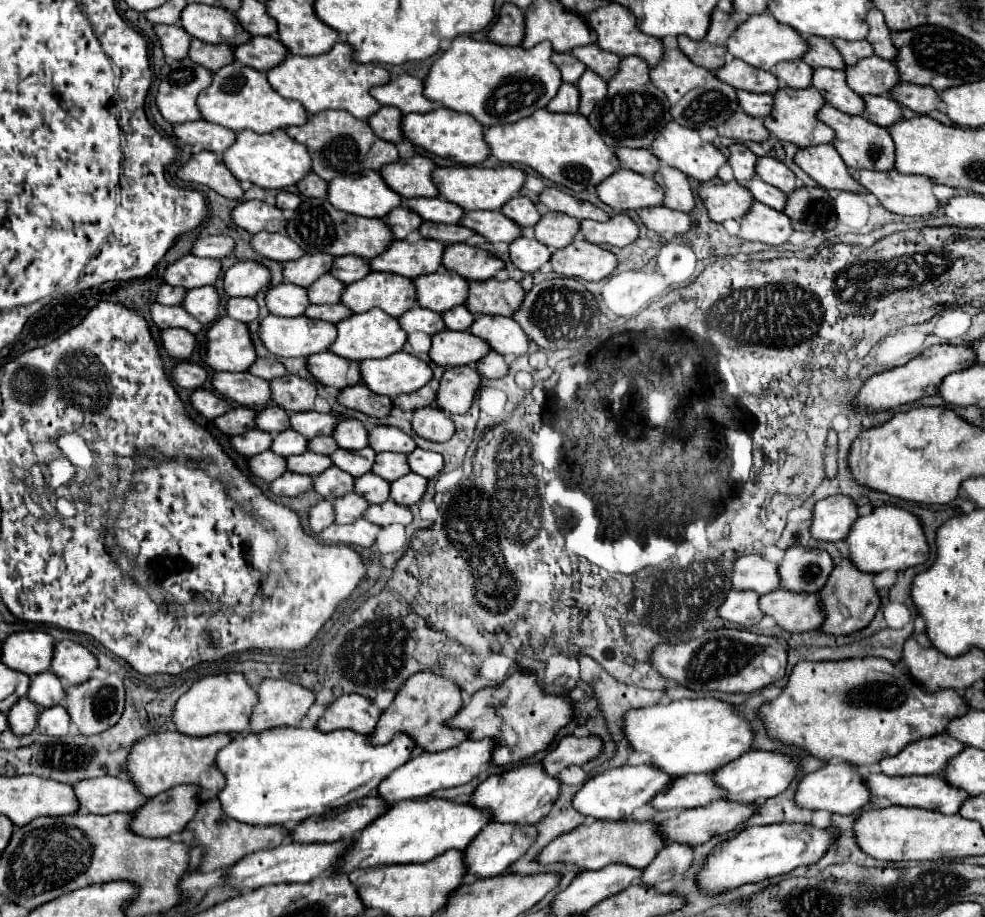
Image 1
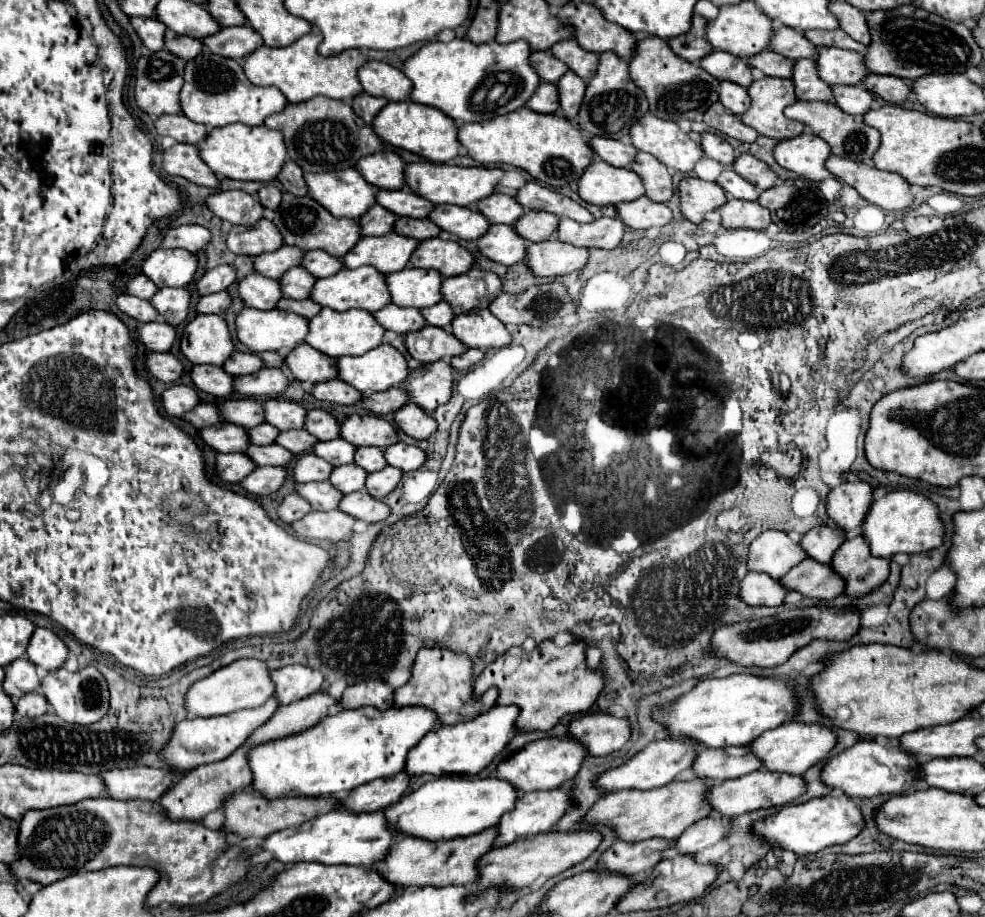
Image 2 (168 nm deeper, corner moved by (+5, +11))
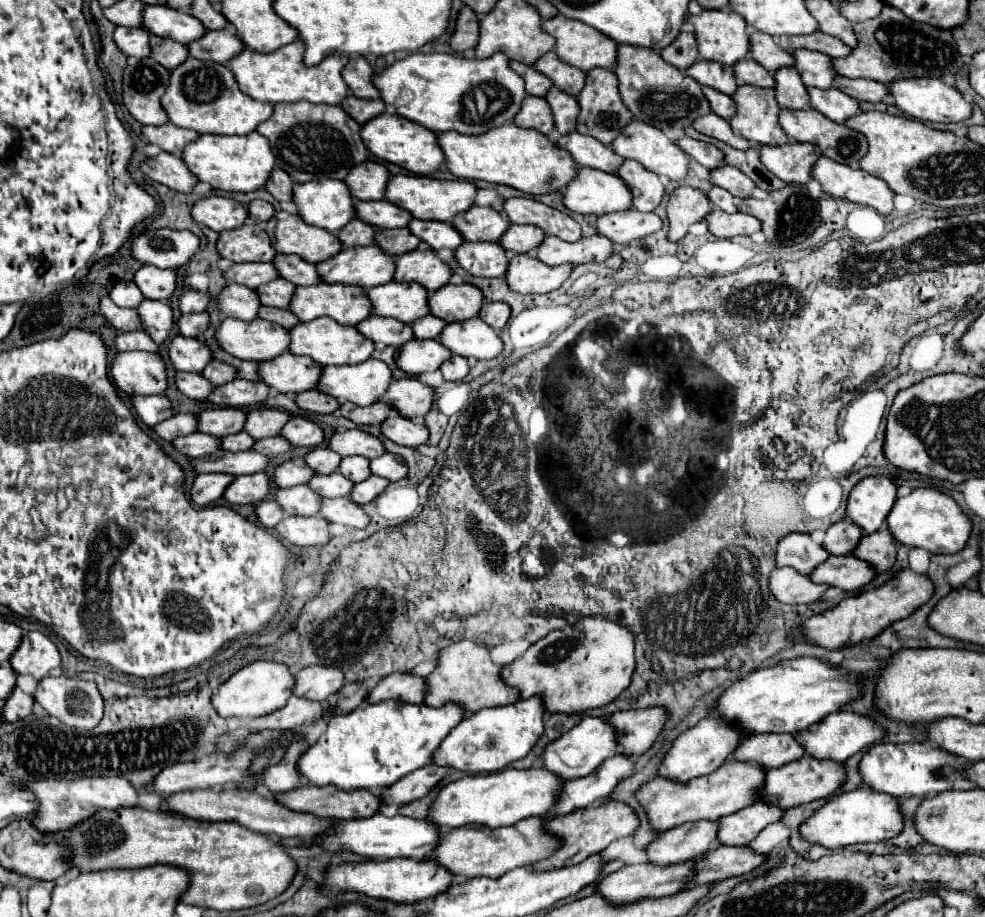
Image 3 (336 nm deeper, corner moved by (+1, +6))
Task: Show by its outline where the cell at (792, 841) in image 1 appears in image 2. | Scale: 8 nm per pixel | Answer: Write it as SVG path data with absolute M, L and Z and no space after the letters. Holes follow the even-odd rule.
M823 796L803 804L787 804L777 814L765 816L765 820L757 820L753 824L753 834L767 844L777 842L781 850L791 850L797 856L805 856L833 844L849 842L861 832L861 828L863 828L863 816L855 800L847 796L839 796L839 798Z

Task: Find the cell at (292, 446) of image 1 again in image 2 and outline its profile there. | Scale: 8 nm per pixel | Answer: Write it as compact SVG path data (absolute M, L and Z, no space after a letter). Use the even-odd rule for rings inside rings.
M259 424L255 428L249 428L249 438L251 438L251 444L257 444L257 446L267 446L267 444L273 444L273 440L277 440L277 436L281 434L279 428L273 428L271 424Z

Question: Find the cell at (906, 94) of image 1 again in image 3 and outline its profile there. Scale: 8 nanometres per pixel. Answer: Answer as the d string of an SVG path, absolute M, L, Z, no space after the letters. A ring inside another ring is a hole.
M835 77L835 87L841 89L843 93L847 93L849 97L857 99L857 101L871 101L871 103L879 103L889 99L889 91L885 85L877 83L877 81L869 81L869 79L849 79L849 77Z

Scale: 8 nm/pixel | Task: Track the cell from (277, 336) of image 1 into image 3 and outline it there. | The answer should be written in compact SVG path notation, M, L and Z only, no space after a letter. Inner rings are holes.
M223 319L215 331L215 339L229 355L249 361L273 359L289 347L289 331L263 319Z

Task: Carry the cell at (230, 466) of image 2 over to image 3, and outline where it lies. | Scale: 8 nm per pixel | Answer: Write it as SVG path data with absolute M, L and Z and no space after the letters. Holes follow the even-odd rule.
M205 473L205 475L197 475L191 487L191 499L195 505L199 507L207 507L213 501L217 501L223 491L227 489L227 485L233 481L231 475L223 475L223 473Z

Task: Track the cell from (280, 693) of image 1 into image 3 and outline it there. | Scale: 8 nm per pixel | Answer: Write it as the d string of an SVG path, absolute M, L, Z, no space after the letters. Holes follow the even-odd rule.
M311 665L295 675L293 695L305 697L311 701L325 701L339 693L343 687L343 673L337 667Z

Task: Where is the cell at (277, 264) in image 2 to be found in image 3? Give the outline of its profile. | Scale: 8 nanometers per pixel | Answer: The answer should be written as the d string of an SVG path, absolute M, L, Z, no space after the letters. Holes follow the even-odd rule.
M239 263L223 271L223 277L227 281L247 285L249 289L257 289L259 285L277 279L277 271L271 263Z

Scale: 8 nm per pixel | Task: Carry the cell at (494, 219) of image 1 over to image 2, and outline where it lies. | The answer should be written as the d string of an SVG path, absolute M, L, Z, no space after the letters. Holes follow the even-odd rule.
M439 204L429 218L447 232L457 234L461 240L477 240L489 230L489 222L473 208L457 208L455 204Z

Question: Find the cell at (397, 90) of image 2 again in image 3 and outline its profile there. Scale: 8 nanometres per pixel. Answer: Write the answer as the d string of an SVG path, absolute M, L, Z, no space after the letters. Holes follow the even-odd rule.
M355 57L351 59L343 71L341 71L347 87L351 89L351 93L355 97L361 97L361 99L377 99L379 97L379 91L375 89L371 77L373 77L373 69L371 65L363 59L363 57Z

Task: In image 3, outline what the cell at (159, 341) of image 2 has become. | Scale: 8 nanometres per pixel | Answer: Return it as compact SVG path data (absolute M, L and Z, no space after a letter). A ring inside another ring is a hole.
M131 331L131 333L121 333L115 337L115 347L117 351L159 351L159 345L149 339L145 331Z

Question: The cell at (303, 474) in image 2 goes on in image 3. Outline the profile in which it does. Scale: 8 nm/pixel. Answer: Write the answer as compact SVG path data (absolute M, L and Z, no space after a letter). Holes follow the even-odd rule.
M295 457L295 459L287 459L283 461L275 473L273 473L273 481L277 483L277 487L295 487L301 483L307 483L315 473L305 465L303 459Z

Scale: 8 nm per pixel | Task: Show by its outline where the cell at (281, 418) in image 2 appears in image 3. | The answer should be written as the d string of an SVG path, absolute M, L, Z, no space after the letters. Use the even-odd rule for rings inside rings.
M259 407L253 411L247 411L247 419L243 425L243 431L247 431L253 439L263 439L263 437L275 437L281 433L285 421L289 415L279 409L267 409Z

